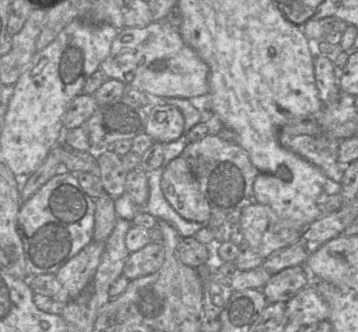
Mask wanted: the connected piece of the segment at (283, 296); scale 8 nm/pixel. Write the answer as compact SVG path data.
M304 266L289 267L272 275L262 288L262 292L268 303L287 303L311 281L312 276Z

